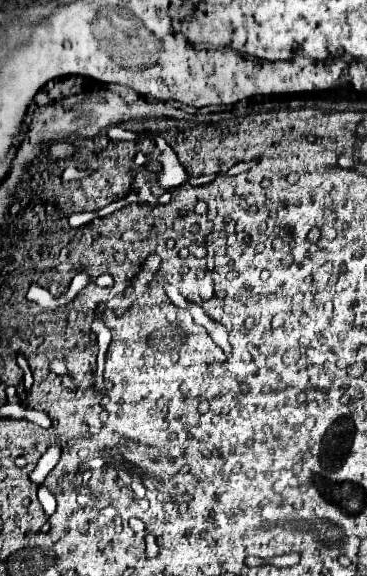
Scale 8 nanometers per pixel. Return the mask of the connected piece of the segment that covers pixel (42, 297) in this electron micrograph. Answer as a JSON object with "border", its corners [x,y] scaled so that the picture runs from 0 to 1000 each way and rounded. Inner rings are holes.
{"border":[[[87,491],[84,497],[79,498],[79,503],[71,510],[71,519],[76,523],[90,523],[101,526],[106,531],[117,535],[139,538],[158,536],[158,526],[153,528],[153,524],[193,524],[180,521],[177,516],[158,516],[158,517],[142,516],[128,502],[106,497],[98,491]],[[142,528],[147,530],[139,531]]]}

